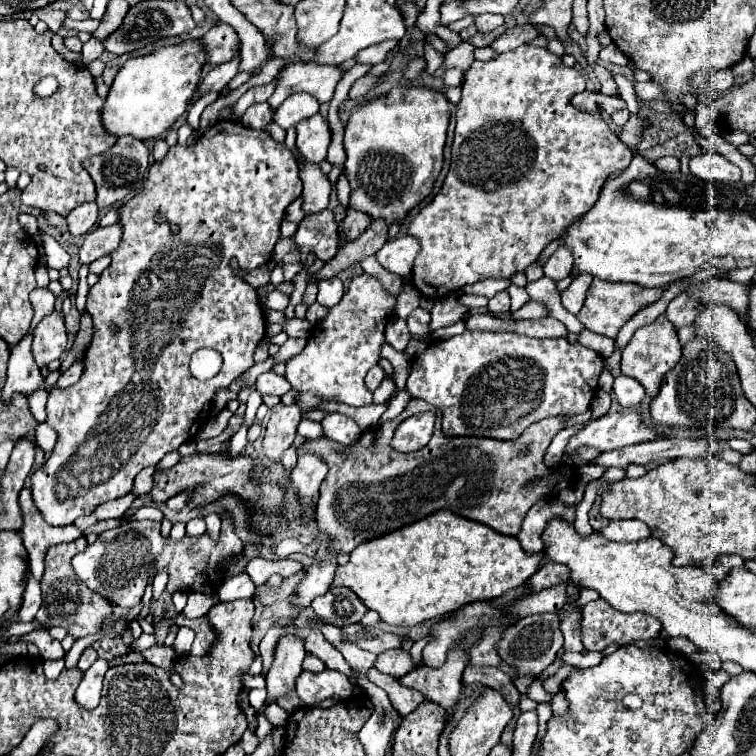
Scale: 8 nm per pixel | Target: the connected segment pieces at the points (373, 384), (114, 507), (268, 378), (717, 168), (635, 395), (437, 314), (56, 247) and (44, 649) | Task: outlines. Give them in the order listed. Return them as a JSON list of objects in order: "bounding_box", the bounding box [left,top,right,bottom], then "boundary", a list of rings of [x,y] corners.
[{"bounding_box":[365,365,386,392],"boundary":[[[378,365],[372,367],[365,377],[365,383],[368,389],[373,392],[380,385],[385,375],[386,373],[382,367],[378,367]]]},{"bounding_box":[94,493,134,519],"boundary":[[[128,493],[128,495],[120,497],[120,499],[102,503],[100,507],[96,507],[94,515],[96,515],[98,519],[118,519],[118,517],[122,517],[122,515],[128,511],[128,507],[130,507],[132,501],[134,501],[134,495]]]},{"bounding_box":[256,371,290,397],"boundary":[[[270,371],[270,373],[264,373],[264,375],[258,377],[256,391],[260,395],[278,395],[278,397],[282,397],[284,393],[290,391],[290,383],[286,381],[286,377],[280,377],[274,371]]]},{"bounding_box":[690,153,740,183],"boundary":[[[702,153],[690,159],[690,173],[706,181],[734,183],[740,179],[740,169],[720,153]]]},{"bounding_box":[612,375,644,409],"boundary":[[[618,375],[614,379],[614,387],[612,387],[612,393],[616,395],[618,403],[628,409],[628,407],[634,407],[638,405],[642,399],[644,399],[644,387],[632,379],[632,377],[626,377],[626,375]]]},{"bounding_box":[430,293,468,331],"boundary":[[[454,293],[446,295],[444,299],[438,299],[434,303],[430,331],[436,331],[440,327],[448,327],[448,325],[458,323],[458,321],[462,321],[466,317],[466,313],[468,313],[468,309],[458,303],[458,297]]]},{"bounding_box":[36,229,70,269],"boundary":[[[36,229],[36,237],[42,235],[42,245],[44,245],[44,251],[46,251],[46,261],[48,261],[48,267],[54,267],[54,269],[66,269],[70,265],[70,255],[64,251],[64,247],[48,233],[44,233],[42,229]]]},{"bounding_box":[19,631,64,659],"boundary":[[[30,631],[30,633],[19,637],[20,641],[32,641],[38,645],[42,659],[62,659],[64,657],[64,649],[60,645],[60,641],[52,639],[48,635],[48,631]]]}]

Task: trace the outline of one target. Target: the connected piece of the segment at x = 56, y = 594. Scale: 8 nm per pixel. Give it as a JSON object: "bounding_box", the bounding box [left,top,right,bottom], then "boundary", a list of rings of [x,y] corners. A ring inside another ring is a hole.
{"bounding_box":[36,537,112,639],"boundary":[[[80,537],[70,543],[60,543],[48,549],[46,553],[46,571],[44,579],[40,583],[42,587],[42,607],[36,615],[36,619],[50,627],[64,627],[74,639],[82,639],[88,635],[96,635],[102,631],[102,627],[112,619],[112,603],[104,599],[102,595],[90,591],[74,573],[70,561],[74,555],[86,551],[88,541],[86,537]]]}

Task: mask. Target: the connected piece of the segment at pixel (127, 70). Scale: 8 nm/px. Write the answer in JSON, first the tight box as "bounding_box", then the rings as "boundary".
{"bounding_box":[102,41,204,141],"boundary":[[[200,41],[168,45],[156,49],[150,55],[128,59],[108,91],[102,109],[104,129],[114,137],[130,135],[140,141],[158,139],[188,109],[194,89],[200,83],[202,65],[204,55]]]}

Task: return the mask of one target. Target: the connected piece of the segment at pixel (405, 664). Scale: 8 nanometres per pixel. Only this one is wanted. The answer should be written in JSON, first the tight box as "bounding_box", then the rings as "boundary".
{"bounding_box":[374,649,414,677],"boundary":[[[390,649],[390,651],[382,651],[382,653],[376,657],[374,667],[376,667],[380,673],[394,675],[394,677],[402,677],[402,675],[406,675],[408,671],[414,669],[414,663],[412,663],[412,659],[406,655],[404,649]]]}

